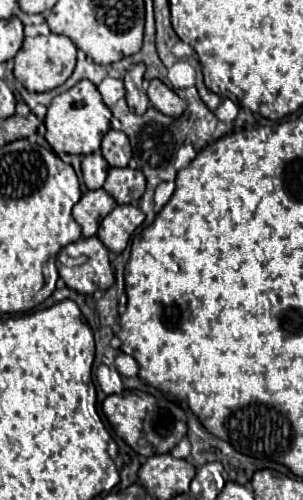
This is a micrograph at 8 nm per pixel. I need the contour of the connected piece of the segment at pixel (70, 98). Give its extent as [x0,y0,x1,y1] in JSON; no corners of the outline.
[44,81,112,161]

